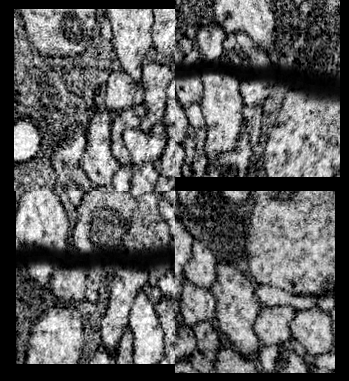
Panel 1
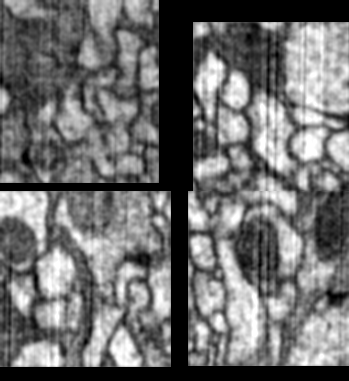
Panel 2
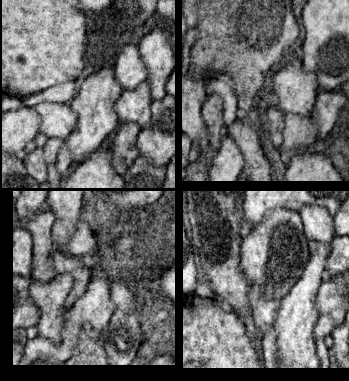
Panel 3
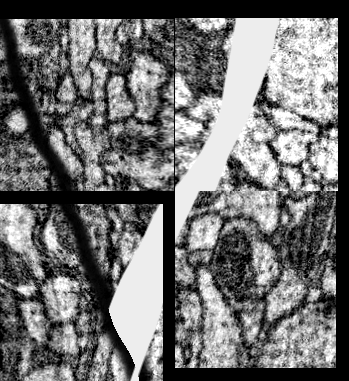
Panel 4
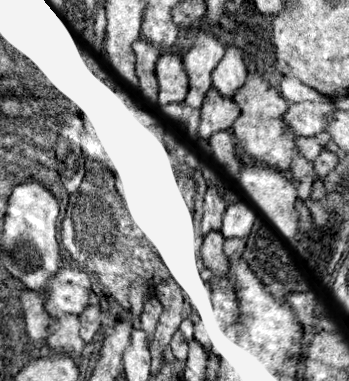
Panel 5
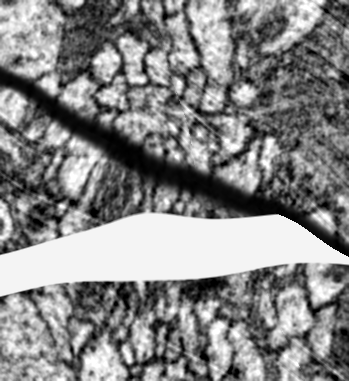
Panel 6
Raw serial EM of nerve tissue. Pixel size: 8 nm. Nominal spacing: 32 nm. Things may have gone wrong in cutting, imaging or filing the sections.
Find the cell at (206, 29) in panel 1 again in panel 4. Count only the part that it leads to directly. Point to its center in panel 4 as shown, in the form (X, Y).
(205, 230)

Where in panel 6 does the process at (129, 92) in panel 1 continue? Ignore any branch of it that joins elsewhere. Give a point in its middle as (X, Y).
(241, 94)

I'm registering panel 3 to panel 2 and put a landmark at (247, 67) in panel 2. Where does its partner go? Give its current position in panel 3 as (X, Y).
(120, 43)

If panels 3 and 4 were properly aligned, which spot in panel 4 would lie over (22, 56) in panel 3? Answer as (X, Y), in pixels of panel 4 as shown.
(326, 84)

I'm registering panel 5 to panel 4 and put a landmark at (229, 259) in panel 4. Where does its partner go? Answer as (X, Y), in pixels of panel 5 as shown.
(266, 245)

